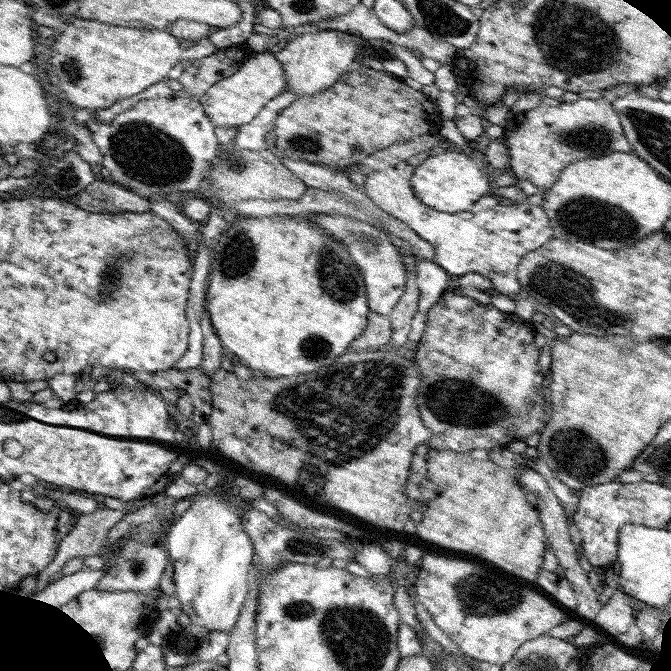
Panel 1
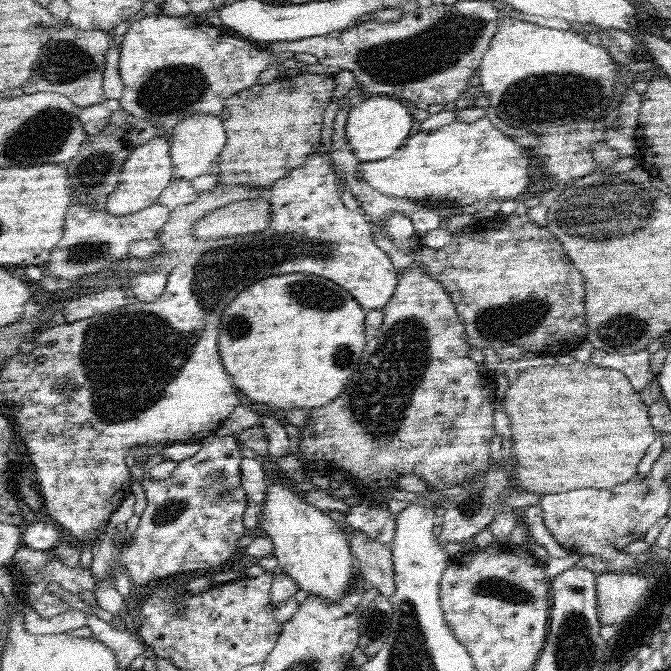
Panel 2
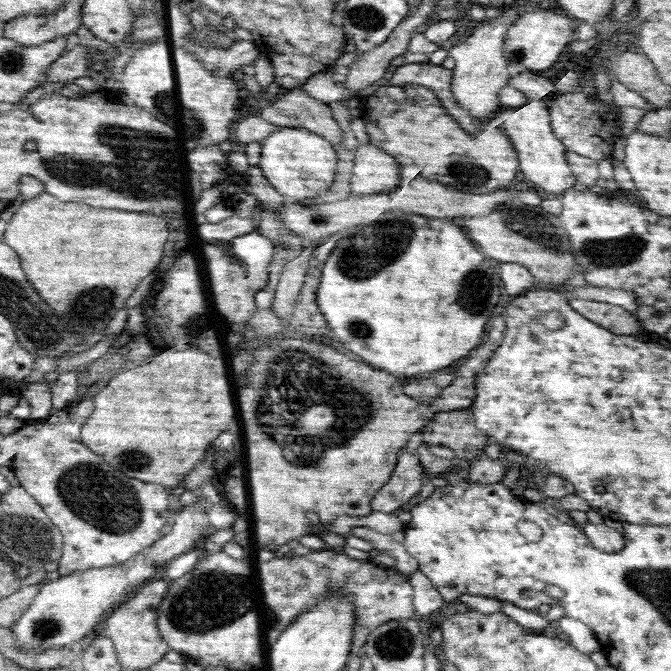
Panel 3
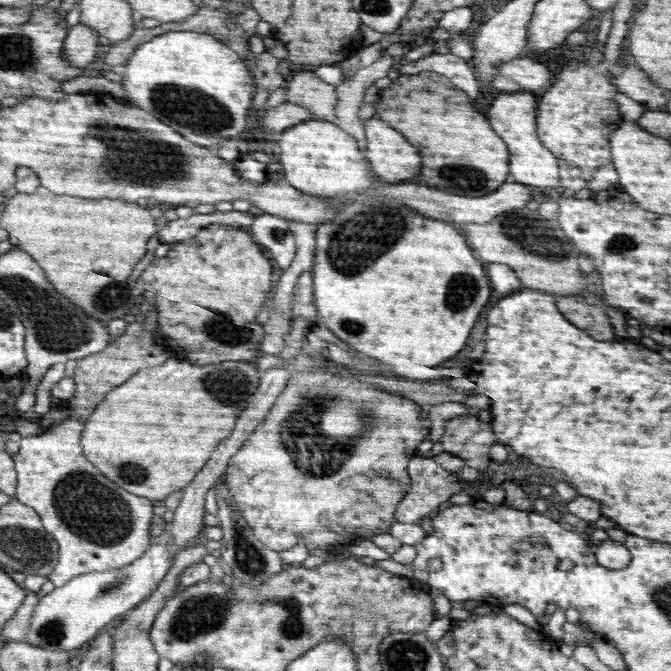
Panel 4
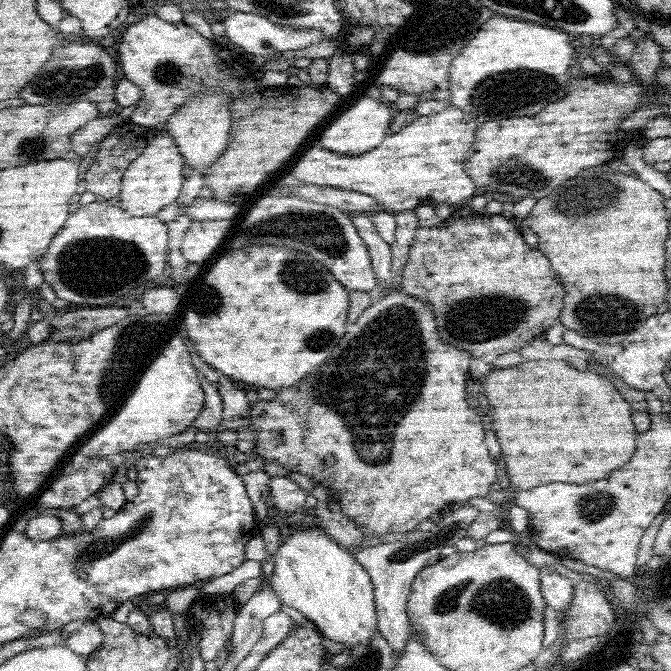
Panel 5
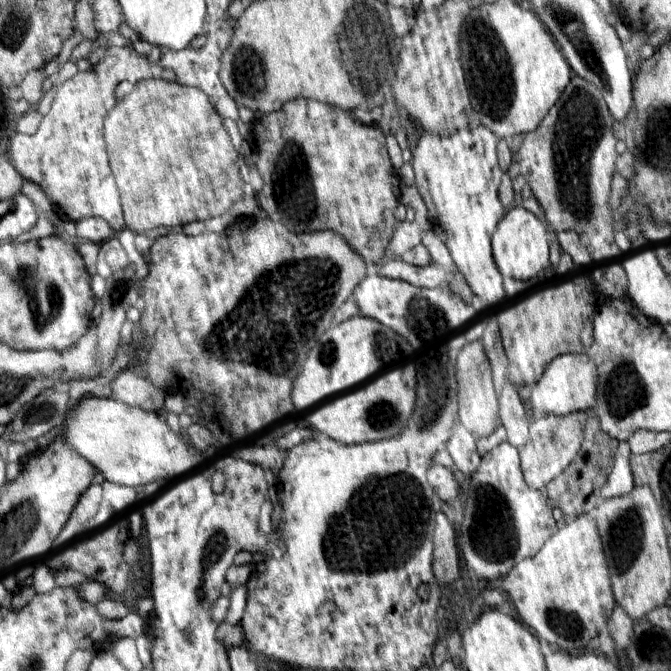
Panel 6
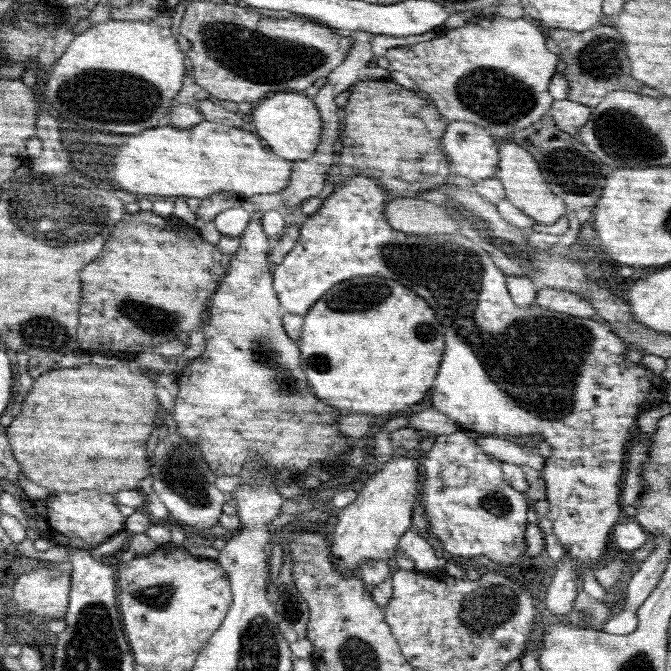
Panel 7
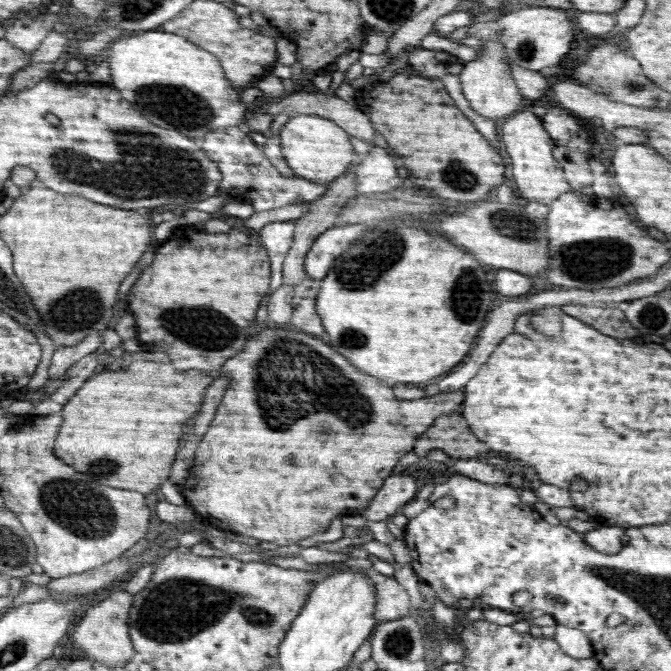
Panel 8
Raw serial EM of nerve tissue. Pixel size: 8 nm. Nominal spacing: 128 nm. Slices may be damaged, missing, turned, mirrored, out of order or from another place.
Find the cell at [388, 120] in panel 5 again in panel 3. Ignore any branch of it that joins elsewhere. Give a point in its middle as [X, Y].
[302, 164]

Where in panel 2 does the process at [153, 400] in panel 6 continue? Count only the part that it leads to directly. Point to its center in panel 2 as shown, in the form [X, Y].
[373, 560]

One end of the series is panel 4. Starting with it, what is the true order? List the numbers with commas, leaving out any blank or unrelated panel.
4, 3, 8, 1, 5, 6, 2, 7

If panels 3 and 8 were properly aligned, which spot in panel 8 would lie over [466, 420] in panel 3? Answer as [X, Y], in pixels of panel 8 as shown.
[465, 425]

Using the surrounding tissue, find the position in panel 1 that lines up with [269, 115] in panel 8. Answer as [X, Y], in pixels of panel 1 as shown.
[496, 178]

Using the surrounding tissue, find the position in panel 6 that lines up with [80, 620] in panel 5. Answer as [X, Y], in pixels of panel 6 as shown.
[143, 654]

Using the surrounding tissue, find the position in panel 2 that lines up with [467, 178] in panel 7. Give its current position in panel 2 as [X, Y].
[203, 178]

